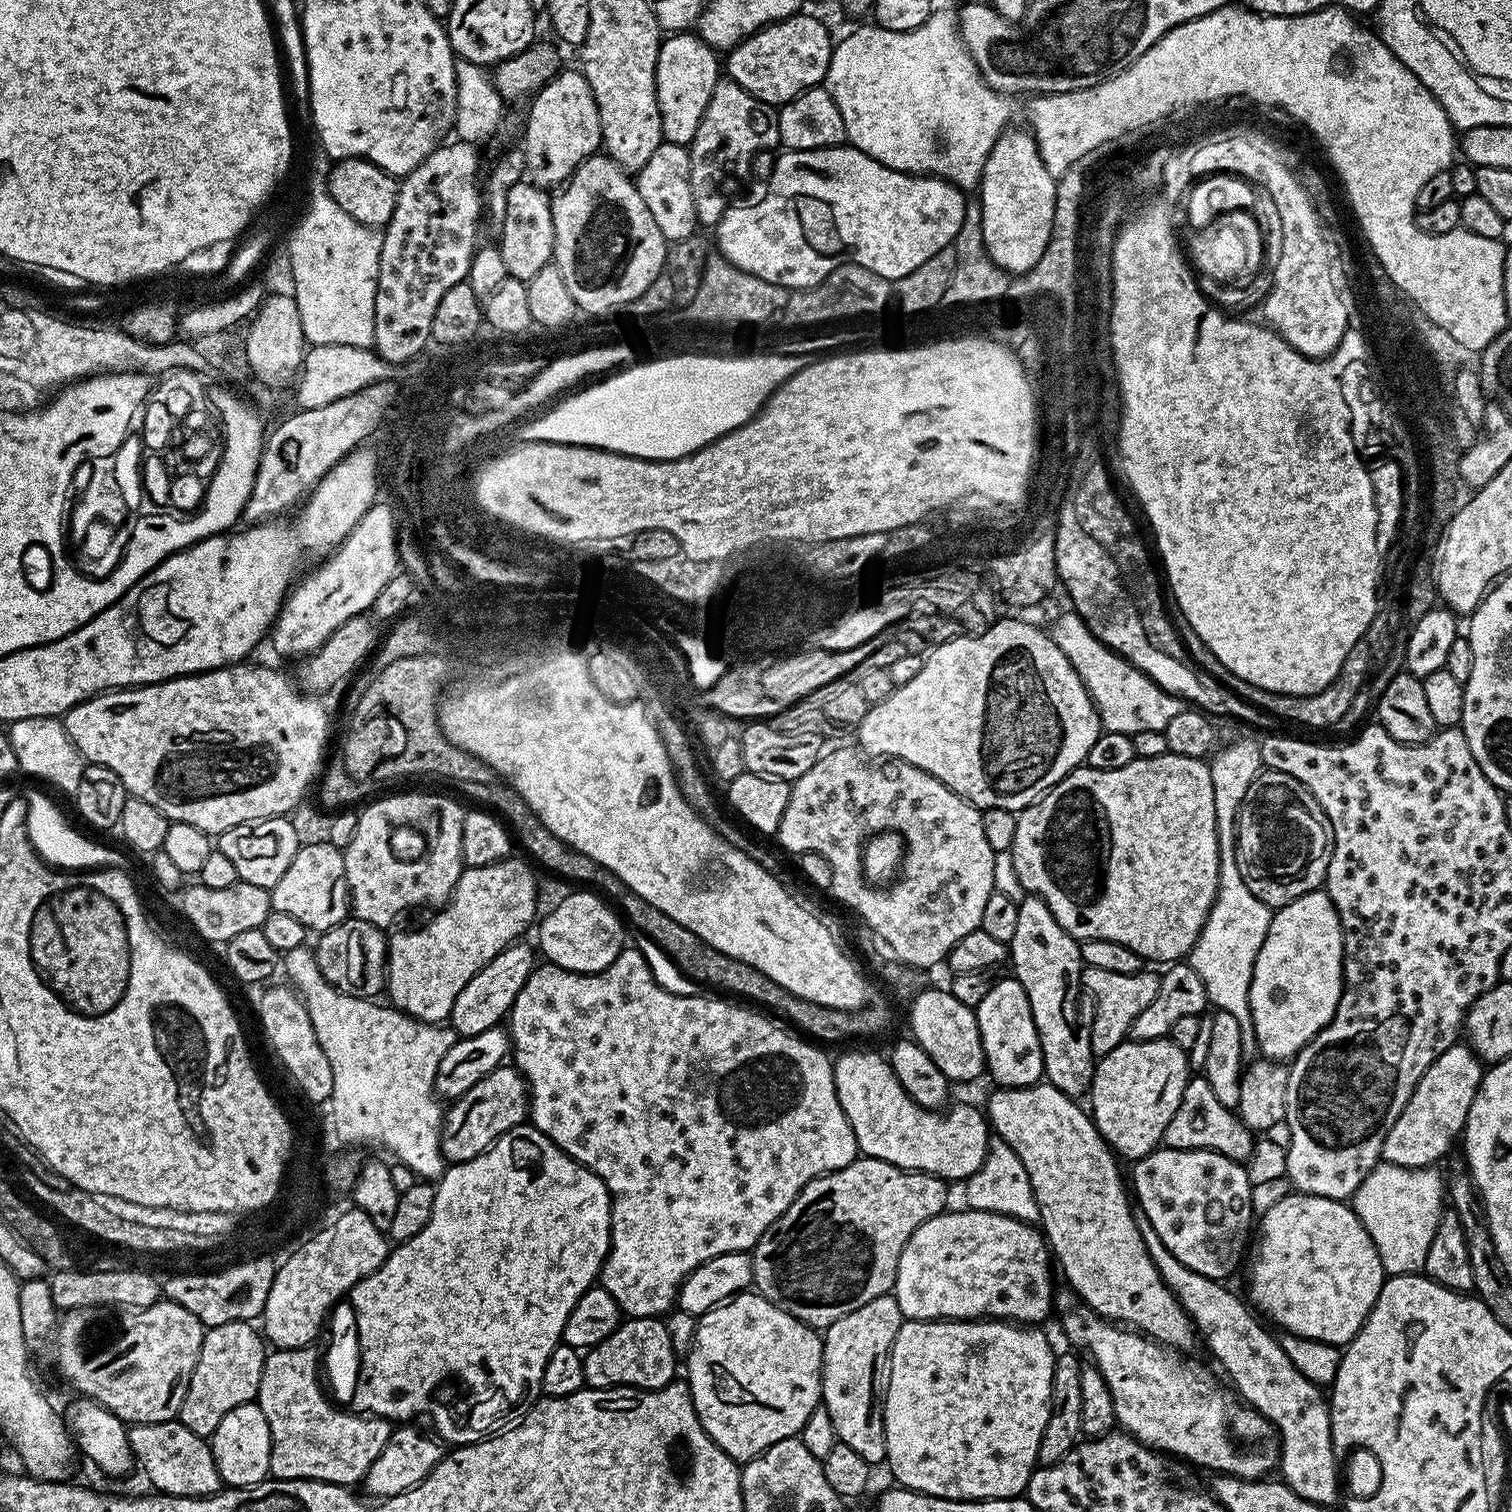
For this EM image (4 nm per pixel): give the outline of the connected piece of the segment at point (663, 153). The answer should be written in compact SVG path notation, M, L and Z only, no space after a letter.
M662 142L659 148L654 150L654 155L646 162L646 166L637 173L636 181L647 210L653 215L658 230L668 243L682 241L695 233L698 226L696 202L691 186L690 153L685 145Z

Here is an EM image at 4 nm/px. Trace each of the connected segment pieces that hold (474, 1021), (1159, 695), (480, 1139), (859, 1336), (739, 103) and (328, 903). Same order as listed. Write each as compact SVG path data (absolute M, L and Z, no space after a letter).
M513 942L503 948L486 967L474 974L474 978L470 978L470 982L466 982L466 986L462 986L462 994L454 998L450 1017L450 1027L457 1037L482 1034L482 1030L497 1027L511 1012L514 998L518 998L518 990L522 990L537 963L534 948L532 953L531 946L524 943Z
M1068 610L1065 616L1058 617L1056 625L1050 628L1050 635L1058 650L1062 650L1066 658L1070 658L1074 670L1082 678L1088 695L1092 697L1092 703L1096 705L1103 731L1131 734L1142 728L1162 730L1168 725L1170 718L1174 718L1178 710L1177 697L1163 692L1140 669L1129 664L1123 656L1110 651L1102 642L1098 642L1098 638L1090 634L1090 630L1075 611Z
M512 1066L495 1068L449 1104L452 1105L447 1105L440 1125L440 1152L452 1164L482 1154L506 1130L517 1128L530 1116L528 1084Z
M895 1295L879 1296L858 1310L850 1310L846 1318L838 1318L829 1328L823 1329L824 1370L822 1373L822 1407L830 1414L839 1443L850 1446L857 1454L862 1454L866 1462L873 1466L883 1465L886 1460L886 1434L884 1433L884 1401L882 1389L886 1384L886 1369L892 1354L894 1338L904 1325L906 1317L898 1306Z
M727 76L716 81L714 94L707 104L703 120L699 124L698 133L692 139L690 146L700 146L698 152L718 150L718 158L746 158L752 150L760 146L766 152L780 144L780 122L777 109L754 98L748 91L743 90L736 82Z
M305 843L298 854L294 854L294 862L290 862L286 874L278 878L270 891L275 911L298 918L298 922L305 924L313 933L325 932L327 928L338 926L349 919L350 897L346 882L346 862L343 851L333 844Z

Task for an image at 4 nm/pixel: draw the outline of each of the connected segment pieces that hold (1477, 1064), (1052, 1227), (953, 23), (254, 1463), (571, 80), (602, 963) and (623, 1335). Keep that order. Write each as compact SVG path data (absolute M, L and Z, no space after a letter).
M1464 1042L1450 1045L1428 1067L1426 1074L1422 1074L1402 1114L1398 1114L1398 1122L1390 1126L1390 1134L1386 1134L1384 1139L1383 1159L1403 1168L1430 1168L1439 1165L1439 1160L1443 1161L1449 1155L1448 1147L1455 1140L1457 1143L1461 1139L1481 1079L1482 1061L1469 1045Z
M1041 1082L1029 1088L996 1090L988 1100L986 1115L991 1131L1006 1141L1018 1158L1022 1158L1022 1166L1026 1166L1026 1174L1030 1174L1030 1186L1034 1190L1036 1205L1040 1207L1039 1223L1055 1263L1058 1268L1060 1263L1068 1279L1067 1287L1104 1319L1136 1329L1165 1347L1186 1352L1194 1340L1197 1341L1195 1325L1160 1277L1146 1250L1146 1242L1142 1242L1142 1234L1138 1234L1137 1213L1125 1177L1124 1180L1120 1177L1117 1157L1101 1138L1091 1115L1076 1104L1079 1103L1062 1094L1062 1090Z
M933 11L932 17L922 26L918 26L909 32L895 32L879 26L872 28L860 28L852 32L844 41L837 43L832 50L830 58L830 70L826 81L834 102L840 107L842 122L846 126L846 140L849 145L855 146L860 152L866 153L870 158L882 162L899 172L914 172L926 176L938 176L956 185L961 190L975 189L980 182L980 176L984 172L986 160L998 138L1009 127L1008 119L1012 116L1012 108L1008 105L1007 95L994 91L980 75L980 68L974 62L974 58L968 53L964 45L964 36L958 31L958 20L955 15L948 12Z
M243 1404L230 1410L230 1414L218 1422L218 1430L212 1432L210 1443L218 1474L228 1488L253 1488L255 1484L269 1479L272 1439L266 1414L262 1414L259 1404Z
M557 71L556 75L531 97L528 125L524 128L522 147L531 183L545 190L556 190L568 183L576 168L602 148L602 122L594 102L590 82L583 71Z
M572 892L556 904L556 909L540 924L540 948L543 959L571 972L601 972L618 958L626 946L621 917L611 912L592 892Z
M655 1316L625 1319L602 1342L583 1353L584 1382L589 1388L664 1388L677 1379L678 1353L670 1342L668 1325Z

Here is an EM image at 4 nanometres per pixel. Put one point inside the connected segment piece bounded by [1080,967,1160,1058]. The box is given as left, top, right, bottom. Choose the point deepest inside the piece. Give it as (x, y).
(1120, 998)

